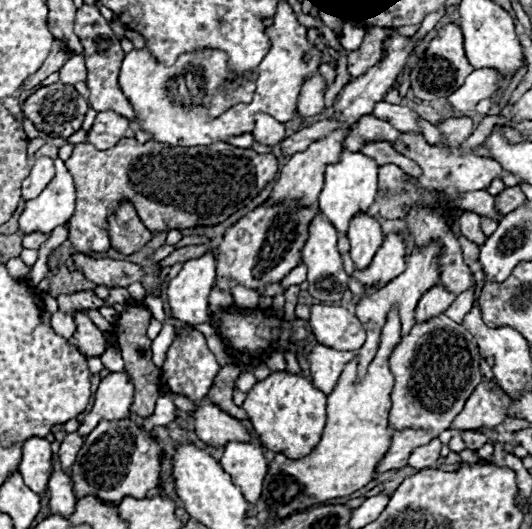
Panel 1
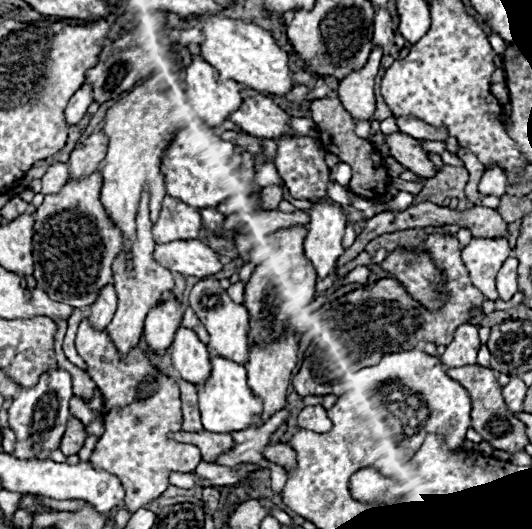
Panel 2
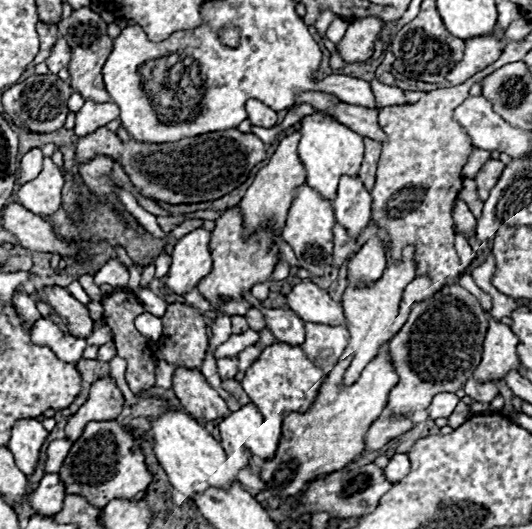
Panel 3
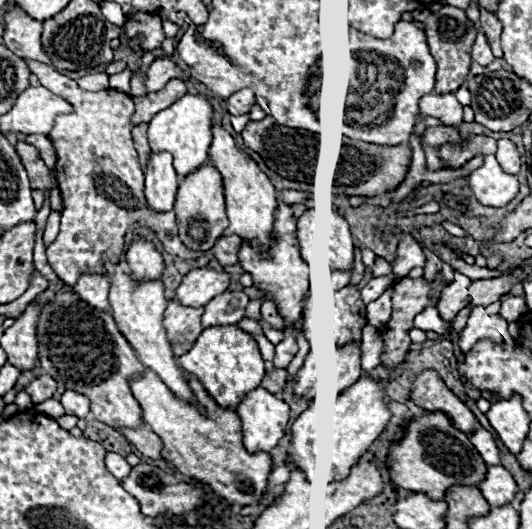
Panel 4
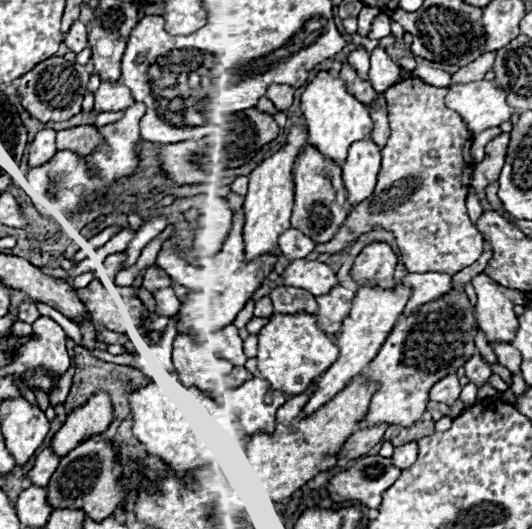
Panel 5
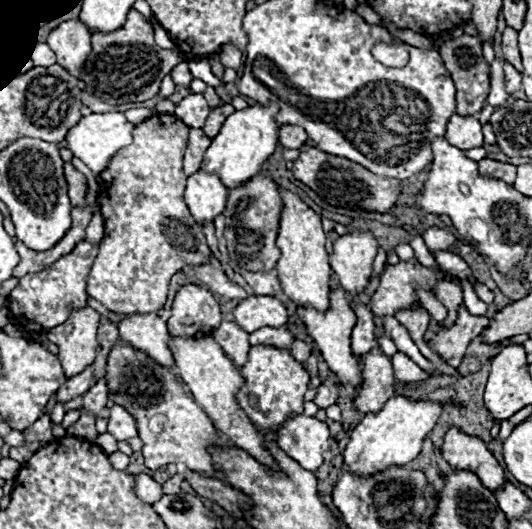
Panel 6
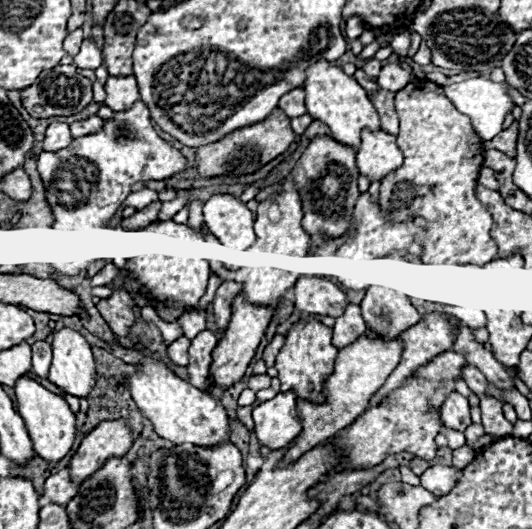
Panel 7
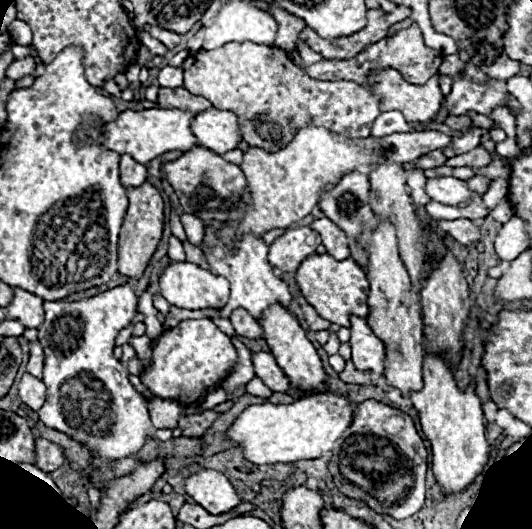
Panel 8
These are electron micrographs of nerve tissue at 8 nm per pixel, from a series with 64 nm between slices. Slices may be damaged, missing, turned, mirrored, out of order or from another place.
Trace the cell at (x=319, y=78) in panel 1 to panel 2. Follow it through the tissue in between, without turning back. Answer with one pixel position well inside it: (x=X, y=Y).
(x=283, y=454)

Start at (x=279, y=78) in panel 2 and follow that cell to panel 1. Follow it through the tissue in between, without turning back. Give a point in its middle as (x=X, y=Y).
(x=210, y=496)

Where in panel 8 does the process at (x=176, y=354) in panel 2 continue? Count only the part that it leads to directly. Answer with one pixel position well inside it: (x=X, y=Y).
(x=217, y=130)

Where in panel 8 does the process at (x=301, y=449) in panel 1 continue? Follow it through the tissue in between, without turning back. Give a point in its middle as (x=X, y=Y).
(x=338, y=290)

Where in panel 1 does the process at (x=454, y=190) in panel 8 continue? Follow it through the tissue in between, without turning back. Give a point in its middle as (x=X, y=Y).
(x=421, y=457)

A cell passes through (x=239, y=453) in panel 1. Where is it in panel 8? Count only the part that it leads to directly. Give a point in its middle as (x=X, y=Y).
(x=368, y=352)

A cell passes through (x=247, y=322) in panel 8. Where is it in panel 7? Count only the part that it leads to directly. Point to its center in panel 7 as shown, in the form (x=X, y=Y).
(x=222, y=303)

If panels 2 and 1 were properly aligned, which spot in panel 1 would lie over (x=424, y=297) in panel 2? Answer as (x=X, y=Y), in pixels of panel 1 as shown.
(x=122, y=189)

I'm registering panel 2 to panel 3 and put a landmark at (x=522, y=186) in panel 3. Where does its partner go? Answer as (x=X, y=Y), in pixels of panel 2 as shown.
(x=42, y=439)

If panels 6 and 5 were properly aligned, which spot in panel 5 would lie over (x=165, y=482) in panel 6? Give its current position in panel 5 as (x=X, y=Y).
(x=394, y=445)

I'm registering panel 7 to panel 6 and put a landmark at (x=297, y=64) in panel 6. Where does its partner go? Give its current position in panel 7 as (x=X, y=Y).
(x=290, y=30)

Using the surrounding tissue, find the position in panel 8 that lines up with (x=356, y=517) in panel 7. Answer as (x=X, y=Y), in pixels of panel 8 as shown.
(x=503, y=340)

